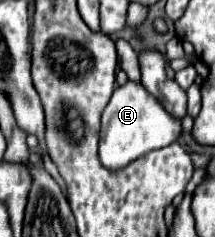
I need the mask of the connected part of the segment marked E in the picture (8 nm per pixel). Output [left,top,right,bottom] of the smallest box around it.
[100,81,182,169]

